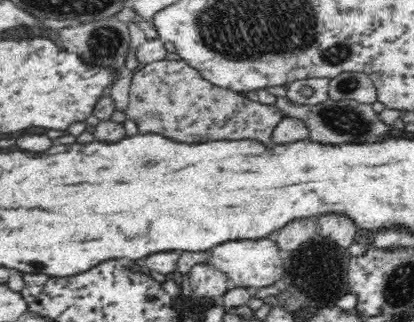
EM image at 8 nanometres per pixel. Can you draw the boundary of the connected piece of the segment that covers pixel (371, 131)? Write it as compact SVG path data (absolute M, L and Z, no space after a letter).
M286 97L276 99L276 106L282 110L285 116L302 120L310 129L312 141L322 141L328 145L340 145L340 143L376 143L380 141L392 125L384 123L378 118L378 113L372 108L372 104L358 102L350 98L333 100L328 98L316 105L294 105L289 103Z

